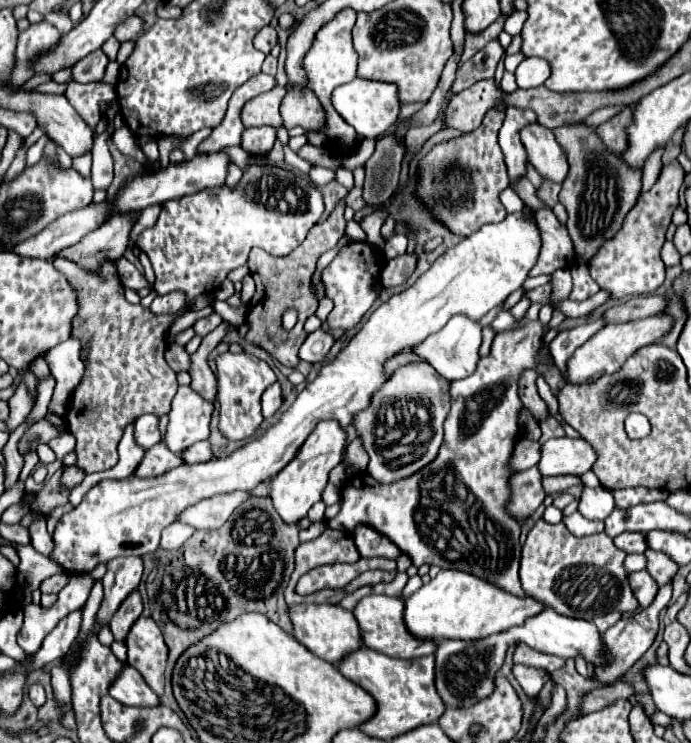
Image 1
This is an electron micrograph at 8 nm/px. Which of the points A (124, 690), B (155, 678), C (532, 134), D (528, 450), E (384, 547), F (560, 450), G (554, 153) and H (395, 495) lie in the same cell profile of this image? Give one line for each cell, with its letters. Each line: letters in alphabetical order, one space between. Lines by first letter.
A
B
C G
D
E
F
H

